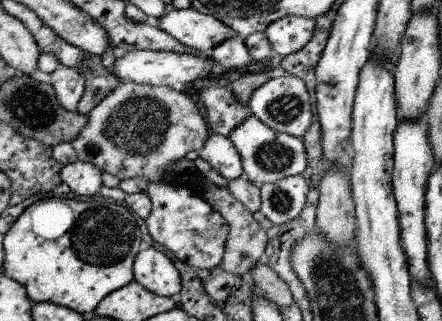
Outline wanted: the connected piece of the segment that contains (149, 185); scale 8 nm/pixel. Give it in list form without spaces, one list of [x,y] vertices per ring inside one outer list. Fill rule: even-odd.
[[[146,177],[119,181],[117,187],[126,194],[145,191],[150,198],[151,212],[145,221],[154,242],[197,270],[212,270],[221,265],[228,239],[228,224],[204,198],[196,196],[190,189],[174,188],[162,182],[148,182]]]

